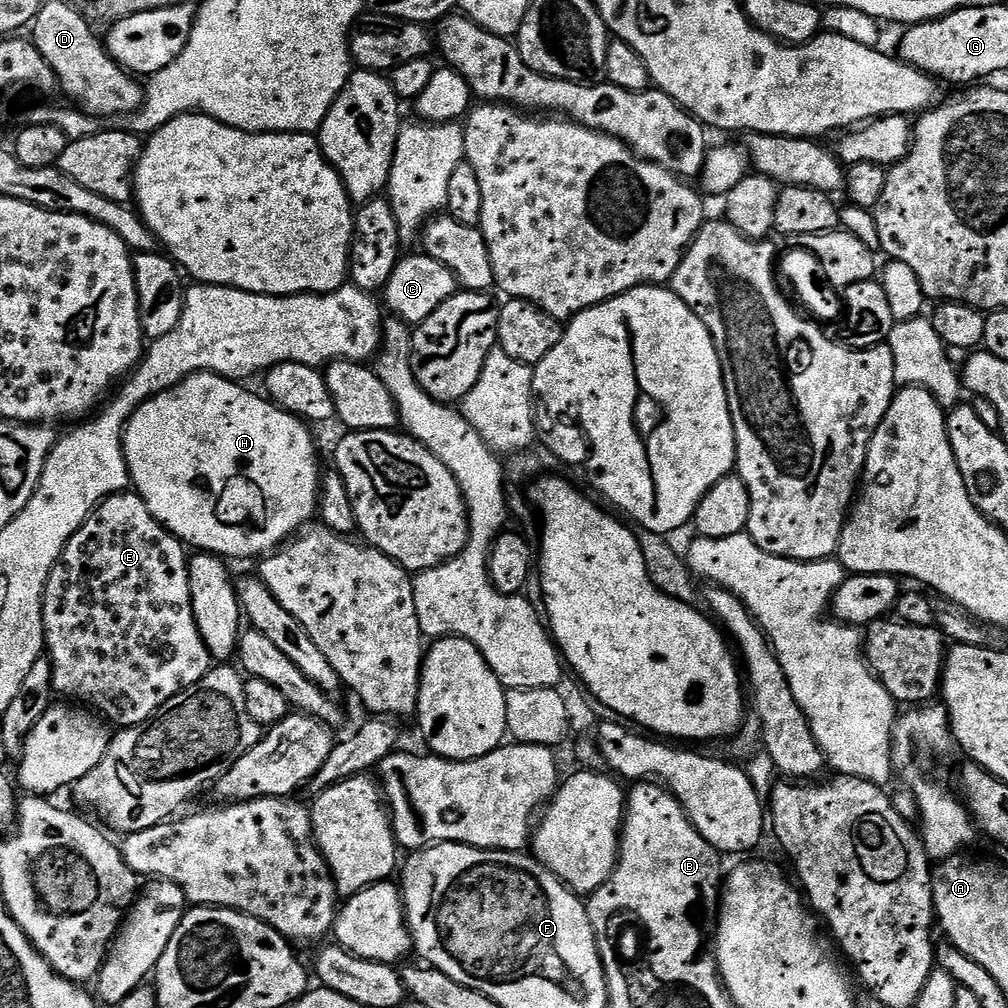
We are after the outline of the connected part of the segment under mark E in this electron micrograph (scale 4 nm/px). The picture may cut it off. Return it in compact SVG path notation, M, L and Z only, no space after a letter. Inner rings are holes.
M125 490L114 496L107 496L88 515L87 522L68 539L68 544L62 550L56 565L52 567L52 572L44 587L44 643L46 655L52 661L53 693L60 695L61 692L64 695L61 697L72 702L79 702L81 705L95 710L101 717L107 718L113 725L115 725L114 723L120 724L116 726L125 729L146 722L163 704L170 702L170 698L174 698L174 694L178 694L183 688L194 686L194 682L202 679L213 667L214 661L208 652L202 634L198 634L198 626L194 622L192 599L190 598L190 578L188 577L189 559L190 556L185 545L181 544L177 536L167 532L163 524L157 522L154 514L150 514L144 499L136 495L135 491Z

